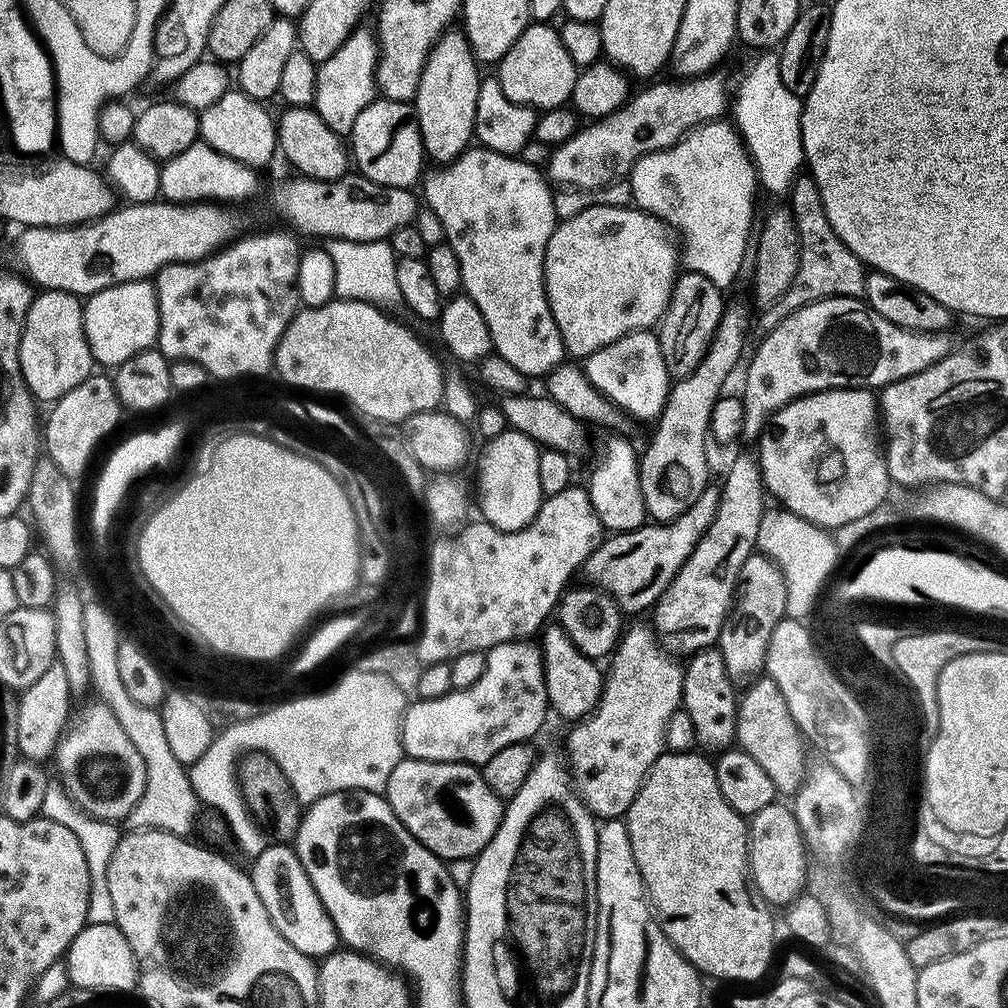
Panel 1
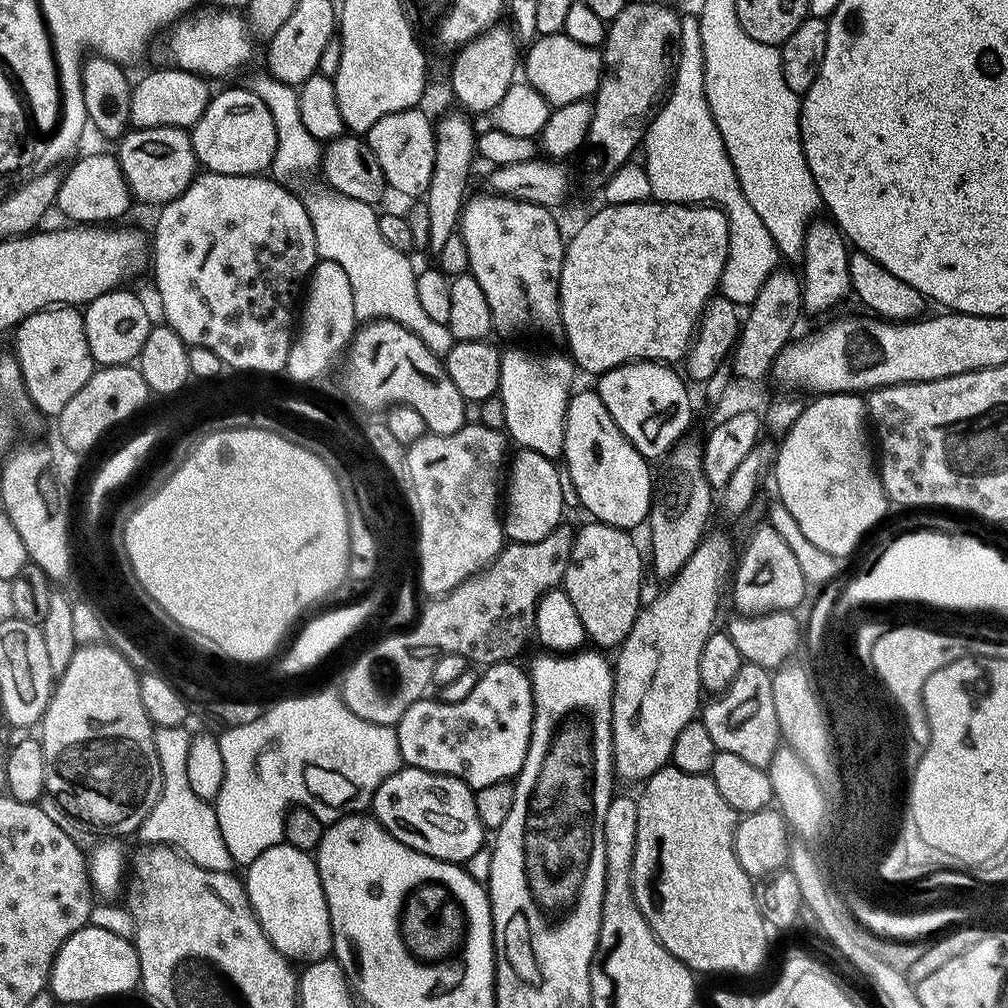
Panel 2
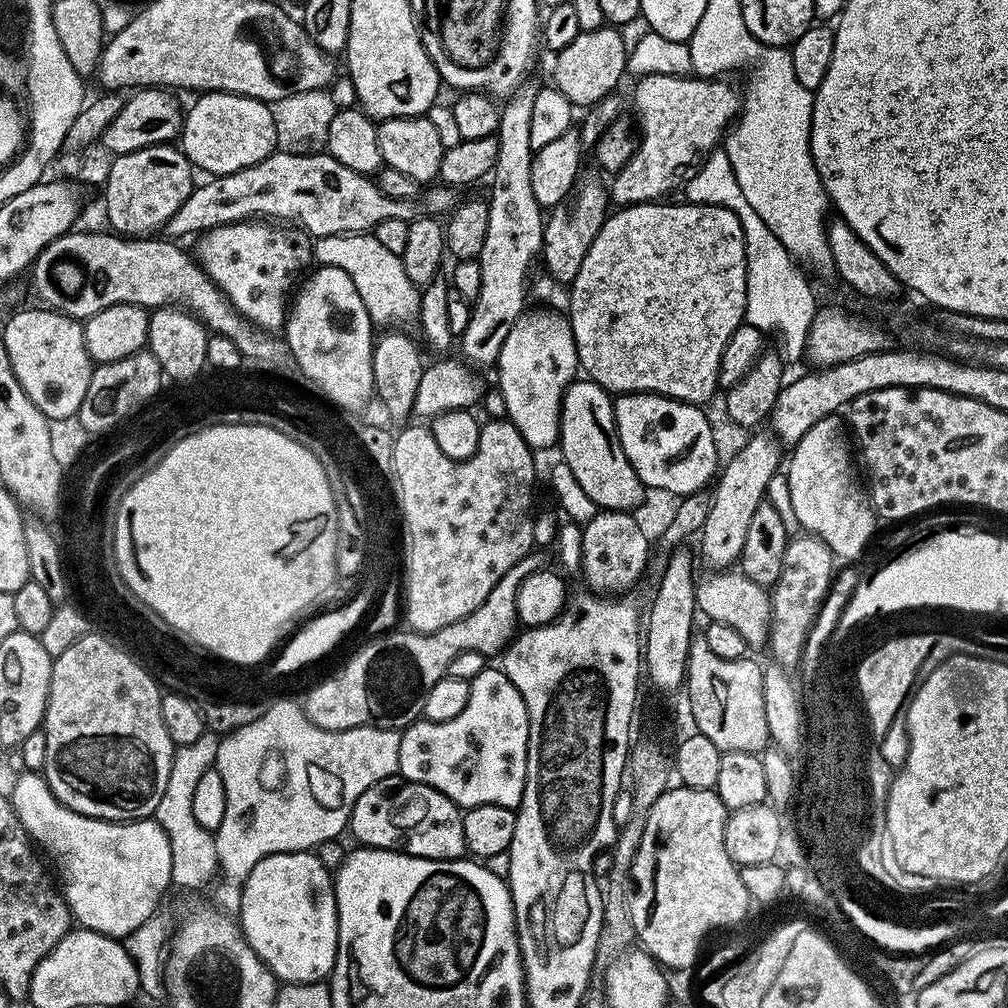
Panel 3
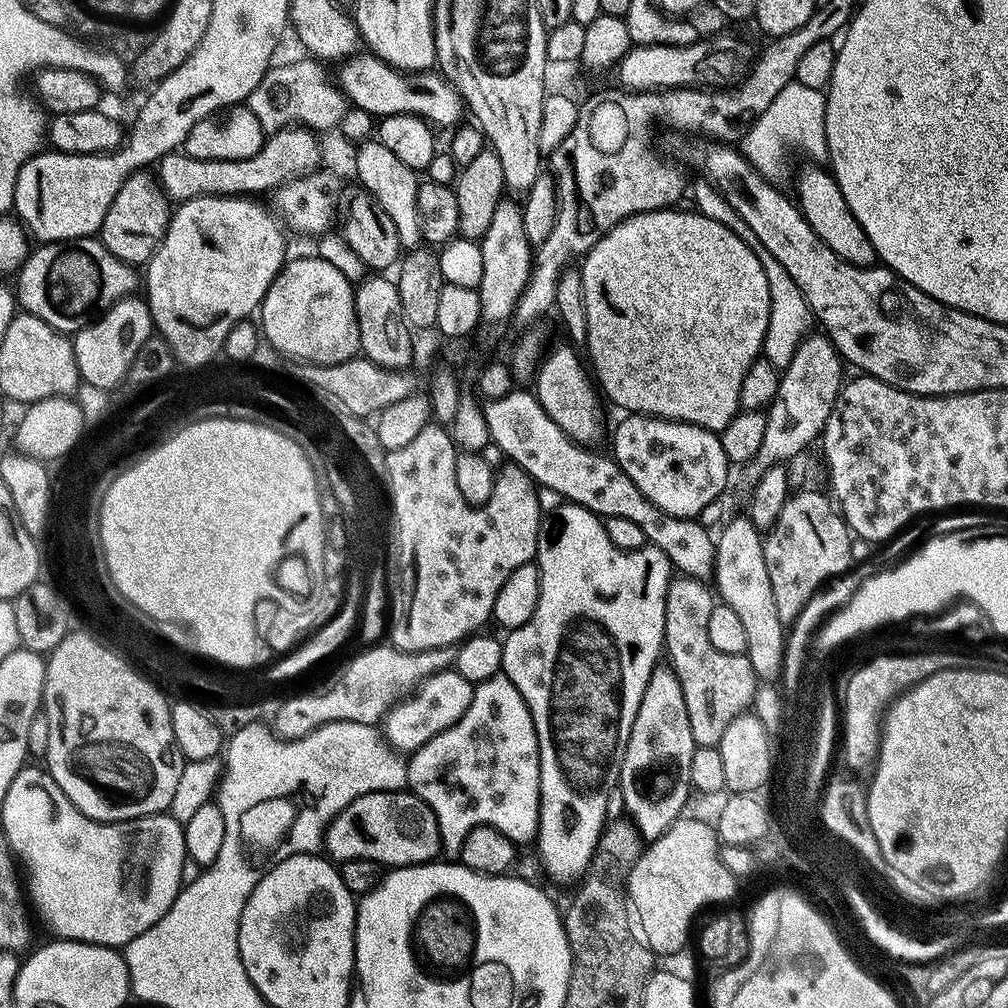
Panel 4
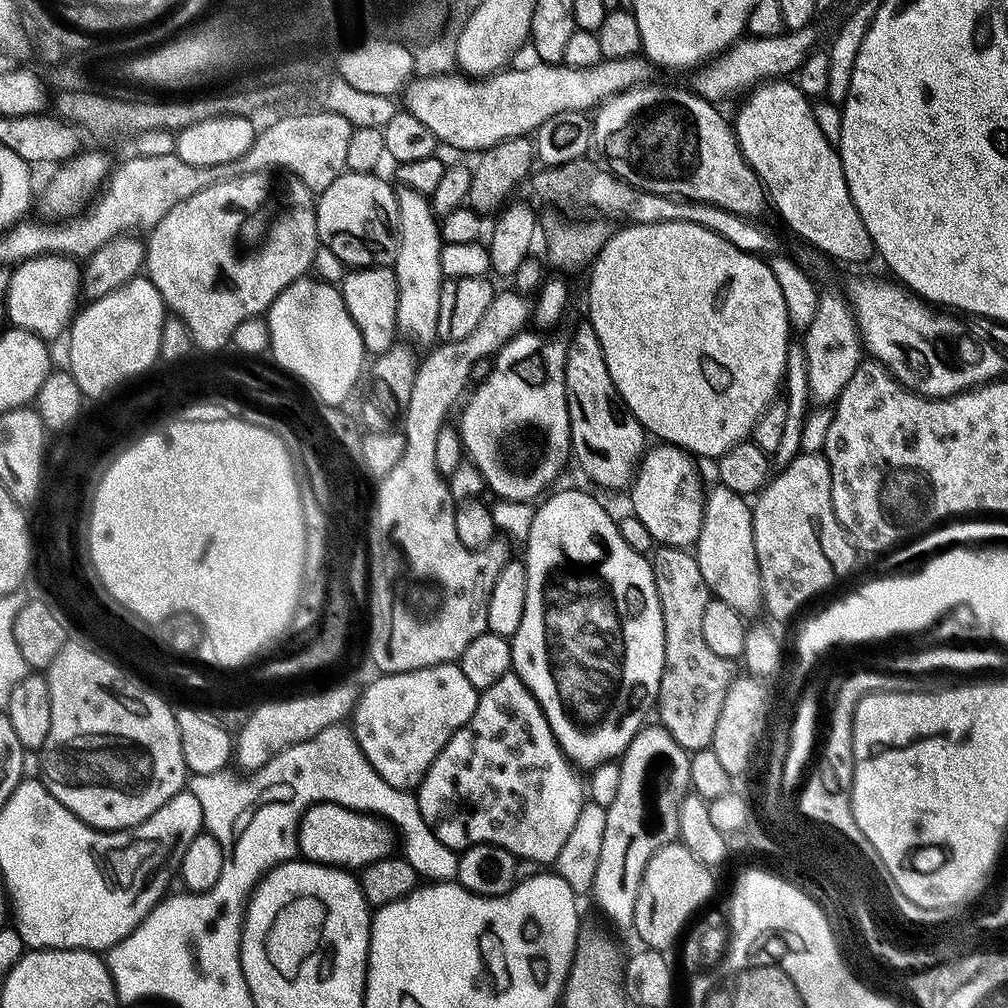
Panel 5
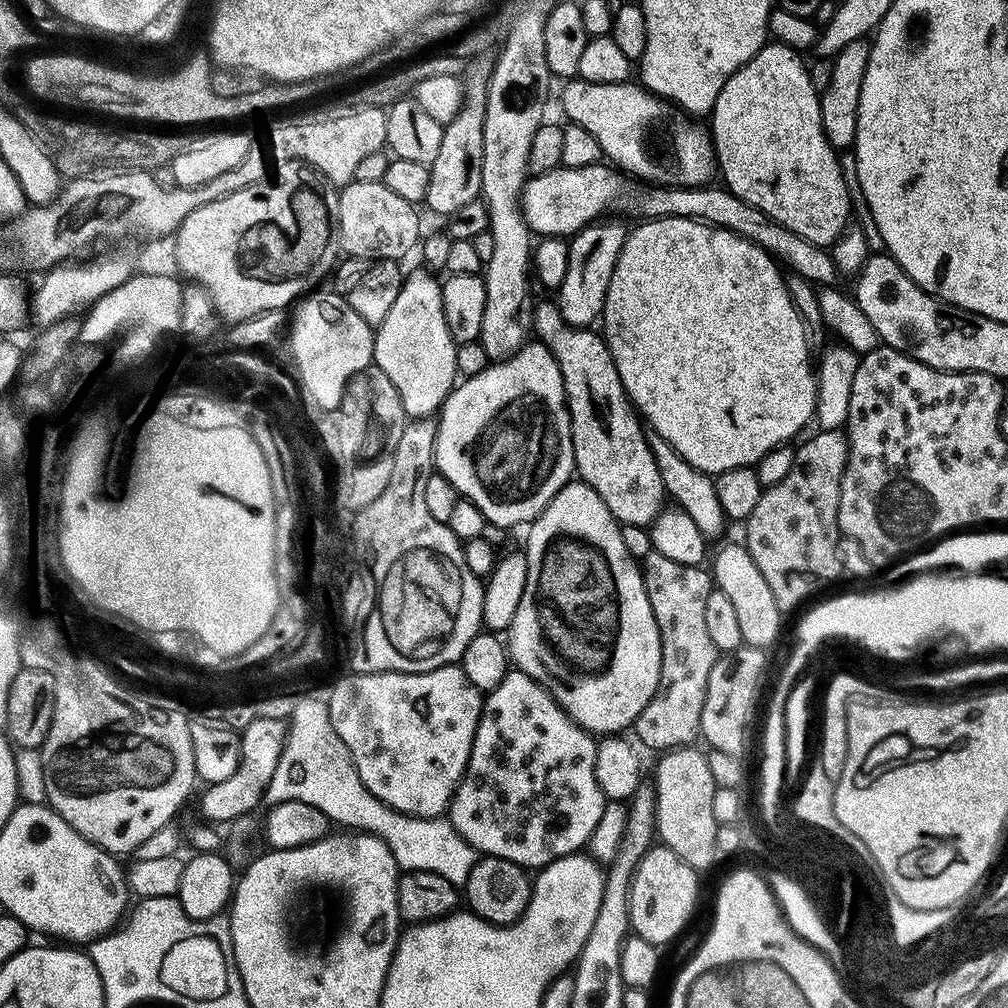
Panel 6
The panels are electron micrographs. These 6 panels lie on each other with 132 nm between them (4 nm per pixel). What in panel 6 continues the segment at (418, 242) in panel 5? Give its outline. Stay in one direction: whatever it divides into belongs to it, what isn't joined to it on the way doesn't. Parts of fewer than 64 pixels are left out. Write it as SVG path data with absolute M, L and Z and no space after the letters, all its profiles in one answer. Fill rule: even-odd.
M418 266L408 272L398 297L386 318L375 329L376 345L372 359L394 382L408 418L428 418L439 413L444 399L458 380L457 343L445 322L441 281L430 270ZM432 412L432 413L431 413Z

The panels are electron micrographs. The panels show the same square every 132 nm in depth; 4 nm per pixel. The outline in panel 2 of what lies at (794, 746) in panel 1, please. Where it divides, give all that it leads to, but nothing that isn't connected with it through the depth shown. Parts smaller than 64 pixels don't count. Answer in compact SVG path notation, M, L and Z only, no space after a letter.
M741 663L734 682L724 692L703 705L702 719L714 746L721 752L738 754L750 766L767 769L782 744L778 717L774 710L773 673L757 664Z

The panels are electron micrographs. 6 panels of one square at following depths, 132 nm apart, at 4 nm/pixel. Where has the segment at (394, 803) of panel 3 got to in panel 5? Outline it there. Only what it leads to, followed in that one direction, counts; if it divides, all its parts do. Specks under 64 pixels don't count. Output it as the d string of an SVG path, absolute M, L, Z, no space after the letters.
M312 804L301 816L297 826L297 846L299 855L305 860L313 860L315 864L331 864L334 868L359 870L367 864L380 859L384 843L388 840L390 828L379 816L366 812L355 812L353 808L344 808L341 804Z

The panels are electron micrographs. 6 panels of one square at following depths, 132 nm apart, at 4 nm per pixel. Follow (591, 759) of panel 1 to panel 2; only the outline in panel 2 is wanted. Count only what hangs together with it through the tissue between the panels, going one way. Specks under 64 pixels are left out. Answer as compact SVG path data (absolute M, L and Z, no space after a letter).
M714 532L705 535L686 566L665 587L669 588L641 607L630 634L615 653L612 766L619 779L643 782L665 767L671 761L678 733L701 711L698 662L706 638L717 627L720 587L725 587L734 564L731 538Z

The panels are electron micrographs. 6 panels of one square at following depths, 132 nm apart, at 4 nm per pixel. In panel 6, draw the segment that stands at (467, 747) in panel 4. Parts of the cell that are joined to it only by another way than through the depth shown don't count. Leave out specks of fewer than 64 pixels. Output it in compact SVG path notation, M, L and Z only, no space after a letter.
M510 670L502 682L498 682L495 690L487 693L483 697L480 710L480 721L474 734L474 742L470 750L468 764L465 766L464 776L457 784L452 797L448 802L446 819L452 823L454 830L477 853L485 856L497 856L506 858L510 862L520 865L525 870L539 870L545 868L547 864L553 864L556 860L561 860L564 856L571 856L579 853L581 849L589 843L591 835L594 834L595 826L602 816L605 806L605 798L602 790L594 778L594 754L596 753L597 741L593 733L588 732L579 724L573 722L564 709L560 707L558 701L545 690L534 678L519 670Z

